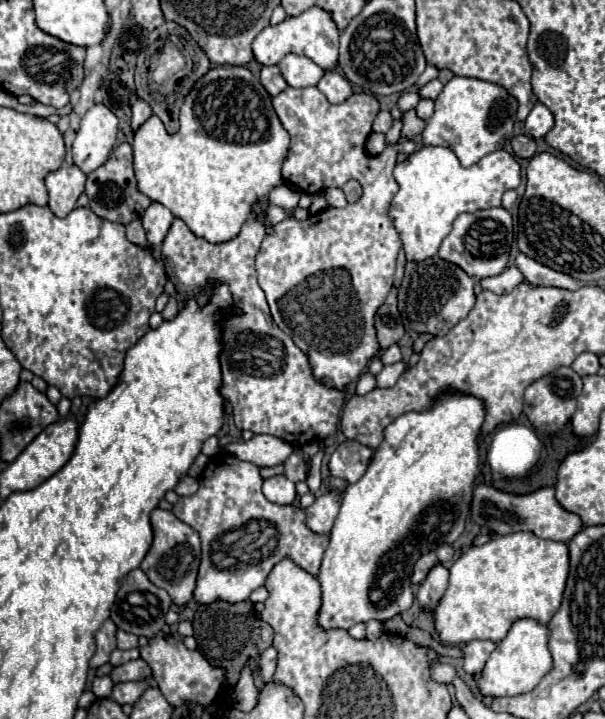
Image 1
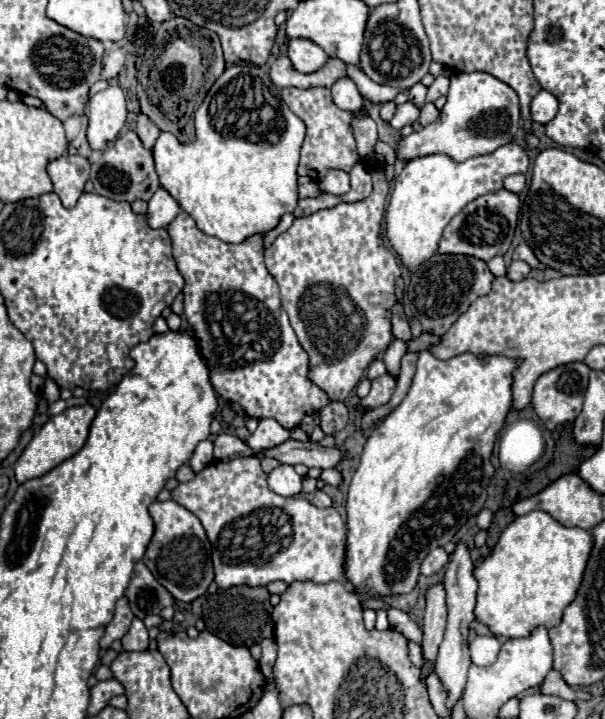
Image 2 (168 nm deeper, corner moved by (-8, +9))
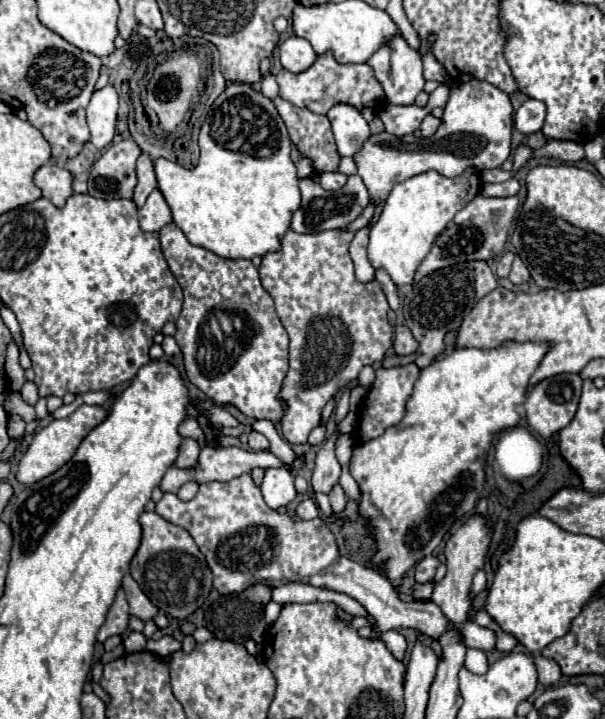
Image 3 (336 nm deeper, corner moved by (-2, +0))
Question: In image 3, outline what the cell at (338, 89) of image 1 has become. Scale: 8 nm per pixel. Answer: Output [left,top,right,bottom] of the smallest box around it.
[326,102,370,156]

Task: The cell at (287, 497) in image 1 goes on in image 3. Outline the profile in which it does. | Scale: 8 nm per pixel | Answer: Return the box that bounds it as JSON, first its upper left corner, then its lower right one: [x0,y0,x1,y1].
[260,468,296,510]

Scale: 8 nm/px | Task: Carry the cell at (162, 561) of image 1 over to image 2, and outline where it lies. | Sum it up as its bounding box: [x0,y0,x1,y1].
[144,501,214,603]

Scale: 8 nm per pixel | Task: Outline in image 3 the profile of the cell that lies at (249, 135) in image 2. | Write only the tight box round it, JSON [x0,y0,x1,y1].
[154,82,300,258]

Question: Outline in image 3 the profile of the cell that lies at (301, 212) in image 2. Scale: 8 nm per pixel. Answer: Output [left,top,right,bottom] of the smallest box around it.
[290,174,370,234]

